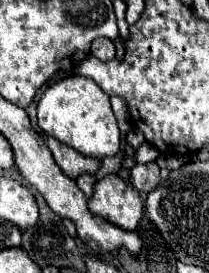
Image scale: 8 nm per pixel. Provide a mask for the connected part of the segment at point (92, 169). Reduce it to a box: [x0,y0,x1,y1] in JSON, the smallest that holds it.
[46,137,100,179]

